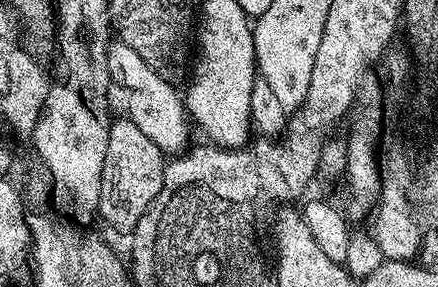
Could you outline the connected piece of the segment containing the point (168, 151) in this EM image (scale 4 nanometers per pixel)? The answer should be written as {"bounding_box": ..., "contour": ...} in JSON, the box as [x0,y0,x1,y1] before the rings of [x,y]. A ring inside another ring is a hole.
{"bounding_box":[106,39,190,155],"contour":[[[116,39],[111,42],[106,52],[106,60],[108,59],[108,69],[106,65],[106,73],[113,82],[124,85],[124,89],[128,92],[128,113],[127,120],[133,121],[138,127],[138,131],[142,131],[149,137],[150,143],[154,143],[165,155],[180,155],[189,148],[188,142],[188,125],[190,129],[190,118],[188,110],[185,106],[183,96],[178,92],[177,86],[171,81],[162,79],[160,75],[148,63],[143,62],[142,58],[134,52],[130,47],[126,47],[126,43],[122,43]]]}

